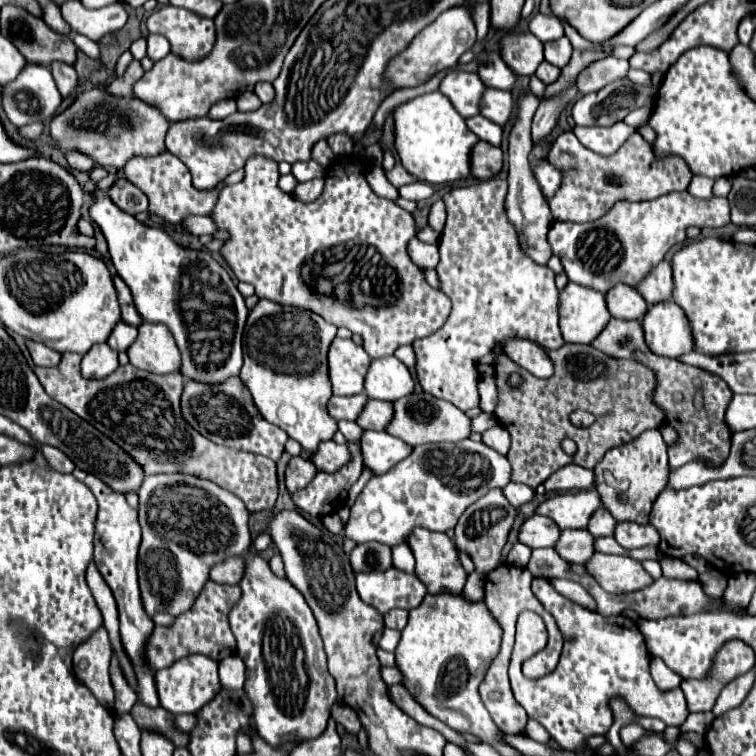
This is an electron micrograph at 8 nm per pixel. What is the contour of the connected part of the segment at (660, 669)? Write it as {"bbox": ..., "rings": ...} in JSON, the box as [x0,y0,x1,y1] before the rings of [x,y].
{"bbox":[650,657,681,690],"rings":[[[653,657],[650,663],[651,676],[659,690],[673,690],[681,684],[681,676],[675,674],[660,658]]]}

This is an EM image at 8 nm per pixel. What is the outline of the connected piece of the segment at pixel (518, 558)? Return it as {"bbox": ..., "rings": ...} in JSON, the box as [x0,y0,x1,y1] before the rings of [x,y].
{"bbox":[507,544,531,566],"rings":[[[515,544],[507,556],[507,562],[509,564],[515,564],[515,566],[525,566],[527,560],[531,558],[531,548],[525,548],[523,544]]]}

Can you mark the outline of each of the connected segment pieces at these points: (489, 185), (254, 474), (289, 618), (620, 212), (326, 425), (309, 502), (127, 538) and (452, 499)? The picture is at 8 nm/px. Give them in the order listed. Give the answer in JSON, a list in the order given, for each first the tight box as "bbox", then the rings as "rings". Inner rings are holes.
[{"bbox":[413,178,563,412],"rings":[[[491,178],[471,186],[453,188],[443,196],[447,217],[445,234],[441,232],[439,240],[439,264],[435,272],[439,276],[439,290],[445,292],[445,296],[449,296],[451,300],[451,314],[435,334],[413,342],[417,358],[417,380],[423,392],[455,404],[463,412],[479,404],[479,378],[475,372],[475,358],[491,354],[501,344],[501,340],[525,338],[547,350],[557,350],[563,346],[563,338],[559,332],[559,290],[555,288],[555,274],[547,266],[535,264],[523,252],[517,230],[509,224],[509,218],[505,214],[507,191],[506,179]]]},{"bbox":[35,352,277,512],"rings":[[[75,352],[61,354],[55,368],[37,366],[35,374],[51,398],[79,414],[89,424],[97,424],[107,438],[115,440],[115,444],[119,444],[143,468],[145,476],[171,472],[193,474],[239,496],[249,512],[273,508],[277,500],[275,462],[265,456],[223,448],[195,432],[181,414],[181,392],[185,380],[179,372],[157,376],[127,364],[119,366],[103,380],[87,380],[79,372],[81,358],[83,356]]]},{"bbox":[229,552,337,748],"rings":[[[245,552],[241,558],[245,562],[243,580],[239,582],[241,598],[229,612],[229,624],[237,638],[237,654],[247,666],[245,690],[255,706],[257,732],[273,748],[281,748],[287,742],[299,744],[303,740],[313,740],[323,734],[327,718],[331,716],[331,706],[337,700],[335,680],[327,672],[327,658],[315,616],[303,600],[303,594],[287,578],[277,578],[267,560],[249,552]]]},{"bbox":[549,192,729,292],"rings":[[[671,192],[649,202],[617,202],[595,222],[553,222],[549,242],[571,282],[607,292],[619,282],[637,286],[673,244],[685,240],[687,226],[721,228],[725,224],[729,224],[729,202],[725,198],[699,200],[689,192]]]},{"bbox":[241,300,337,454],"rings":[[[259,300],[247,316],[243,332],[241,380],[249,388],[261,416],[283,428],[309,454],[319,442],[331,440],[337,422],[327,414],[331,382],[327,374],[327,350],[337,328],[303,308],[291,308]]]},{"bbox":[291,440,363,516],"rings":[[[347,440],[347,448],[351,452],[349,464],[345,464],[339,472],[317,472],[315,478],[299,492],[291,494],[291,500],[301,508],[303,512],[311,516],[327,516],[335,514],[345,506],[347,490],[351,484],[361,476],[363,462],[361,462],[361,450],[359,444],[351,444]]]},{"bbox":[73,468,159,708],"rings":[[[79,468],[73,470],[73,476],[77,480],[81,480],[83,484],[87,484],[99,502],[99,512],[97,512],[97,520],[95,520],[95,562],[99,566],[101,576],[105,578],[107,586],[111,588],[113,596],[117,600],[121,644],[123,644],[125,654],[131,660],[131,666],[133,666],[133,672],[137,678],[137,686],[135,686],[137,702],[141,702],[143,706],[149,706],[149,708],[157,708],[159,698],[157,698],[157,688],[155,688],[155,670],[147,664],[147,660],[143,660],[143,648],[147,648],[147,636],[151,636],[151,628],[155,624],[143,610],[143,604],[139,602],[137,550],[139,550],[139,542],[141,542],[141,528],[137,522],[137,510],[127,506],[125,496],[111,490],[97,476],[87,474]]]},{"bbox":[343,440,509,548],"rings":[[[473,440],[415,446],[405,460],[365,484],[351,506],[343,536],[357,544],[379,542],[393,548],[405,544],[415,528],[445,532],[455,528],[467,506],[485,496],[491,488],[503,488],[509,476],[509,460]]]}]

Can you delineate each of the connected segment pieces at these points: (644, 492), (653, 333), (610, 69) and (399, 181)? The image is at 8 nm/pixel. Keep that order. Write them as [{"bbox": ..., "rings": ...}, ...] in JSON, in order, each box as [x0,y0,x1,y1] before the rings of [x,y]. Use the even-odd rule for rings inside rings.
[{"bbox":[595,430,667,524],"rings":[[[647,430],[635,440],[611,448],[603,460],[595,466],[595,486],[603,500],[603,508],[611,512],[617,522],[629,520],[637,524],[647,524],[651,506],[659,492],[667,484],[667,444],[659,430]]]},{"bbox":[641,300,693,358],"rings":[[[673,300],[653,304],[643,316],[641,326],[647,346],[659,356],[677,358],[693,350],[689,322]]]},{"bbox":[577,58,629,94],"rings":[[[603,58],[597,60],[593,64],[589,64],[579,76],[577,76],[577,88],[579,94],[591,94],[595,90],[601,90],[605,84],[625,78],[629,70],[629,62],[627,60],[619,60],[619,58]]]},{"bbox":[385,162,415,188],"rings":[[[399,162],[395,164],[393,170],[385,170],[385,176],[387,176],[387,180],[389,180],[395,188],[399,188],[399,186],[403,186],[403,184],[411,184],[411,182],[415,182],[415,178],[411,178],[409,172],[407,172],[405,168],[401,168]]]}]

